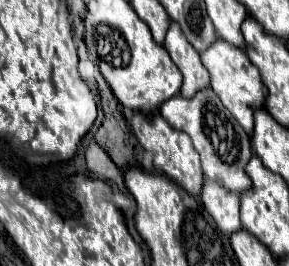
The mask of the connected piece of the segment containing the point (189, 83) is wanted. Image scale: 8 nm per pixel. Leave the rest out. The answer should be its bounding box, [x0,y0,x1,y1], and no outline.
[163,21,209,97]

